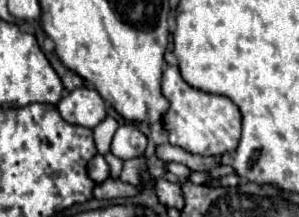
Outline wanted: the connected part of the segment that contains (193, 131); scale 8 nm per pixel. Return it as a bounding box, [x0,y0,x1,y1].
[161,67,241,155]

